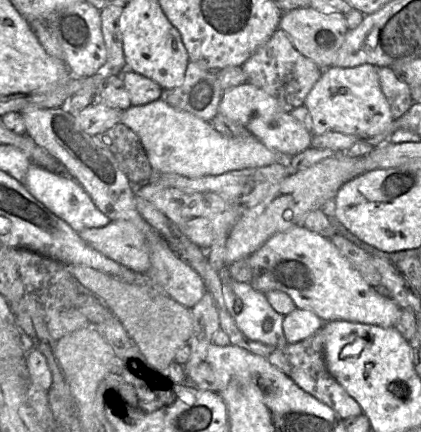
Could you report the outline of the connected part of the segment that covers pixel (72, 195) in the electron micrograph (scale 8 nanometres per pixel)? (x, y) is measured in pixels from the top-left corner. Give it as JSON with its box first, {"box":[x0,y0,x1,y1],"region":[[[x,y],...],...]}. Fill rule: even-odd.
{"box":[24,163,111,233],"region":[[[31,163],[26,171],[24,186],[40,203],[77,233],[84,229],[104,227],[111,221],[96,207],[84,188],[68,175],[52,173]]]}

